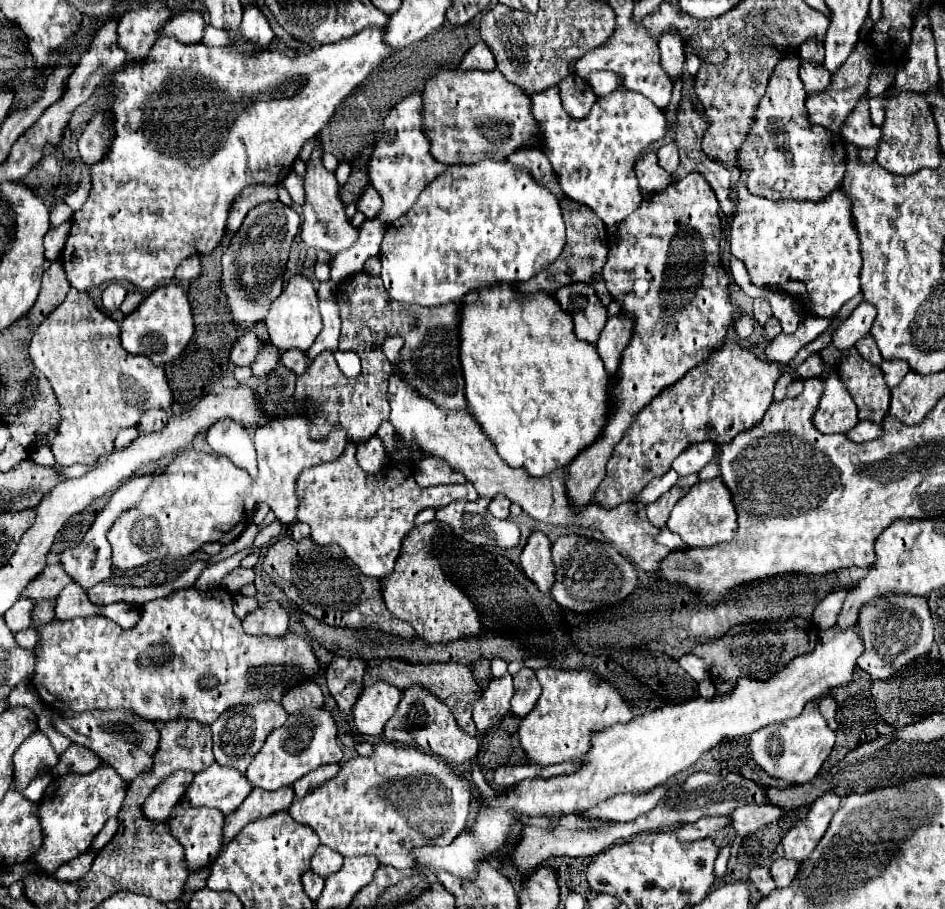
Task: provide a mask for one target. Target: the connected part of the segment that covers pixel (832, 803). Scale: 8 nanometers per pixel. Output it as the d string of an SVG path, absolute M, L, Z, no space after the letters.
M825 793L819 799L815 799L807 815L799 819L783 837L781 841L783 857L797 859L799 863L805 861L813 853L821 837L825 835L831 817L839 807L841 807L841 797L835 793Z

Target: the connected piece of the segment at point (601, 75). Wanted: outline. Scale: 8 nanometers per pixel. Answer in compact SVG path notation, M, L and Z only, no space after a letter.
M597 71L593 75L589 75L589 85L593 87L597 97L605 97L611 95L613 91L617 91L621 87L621 81L615 79L615 75L611 71Z

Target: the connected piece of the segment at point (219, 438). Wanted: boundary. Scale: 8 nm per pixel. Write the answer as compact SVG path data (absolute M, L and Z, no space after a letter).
M221 419L213 423L207 429L207 443L217 455L229 457L237 467L247 463L247 467L241 469L245 469L251 475L251 451L255 457L255 447L249 431L241 423L233 419Z

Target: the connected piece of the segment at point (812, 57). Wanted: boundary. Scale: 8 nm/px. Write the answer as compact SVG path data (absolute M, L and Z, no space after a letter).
M805 41L799 47L799 57L803 61L813 61L813 63L821 65L821 59L823 59L823 43L820 41Z

